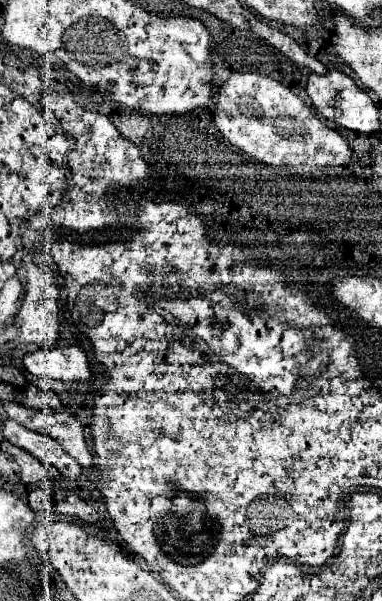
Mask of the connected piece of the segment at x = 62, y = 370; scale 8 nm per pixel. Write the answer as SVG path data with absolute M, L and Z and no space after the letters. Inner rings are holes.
M48 346L34 350L22 358L22 366L38 378L62 382L86 382L92 378L86 354L78 346Z

